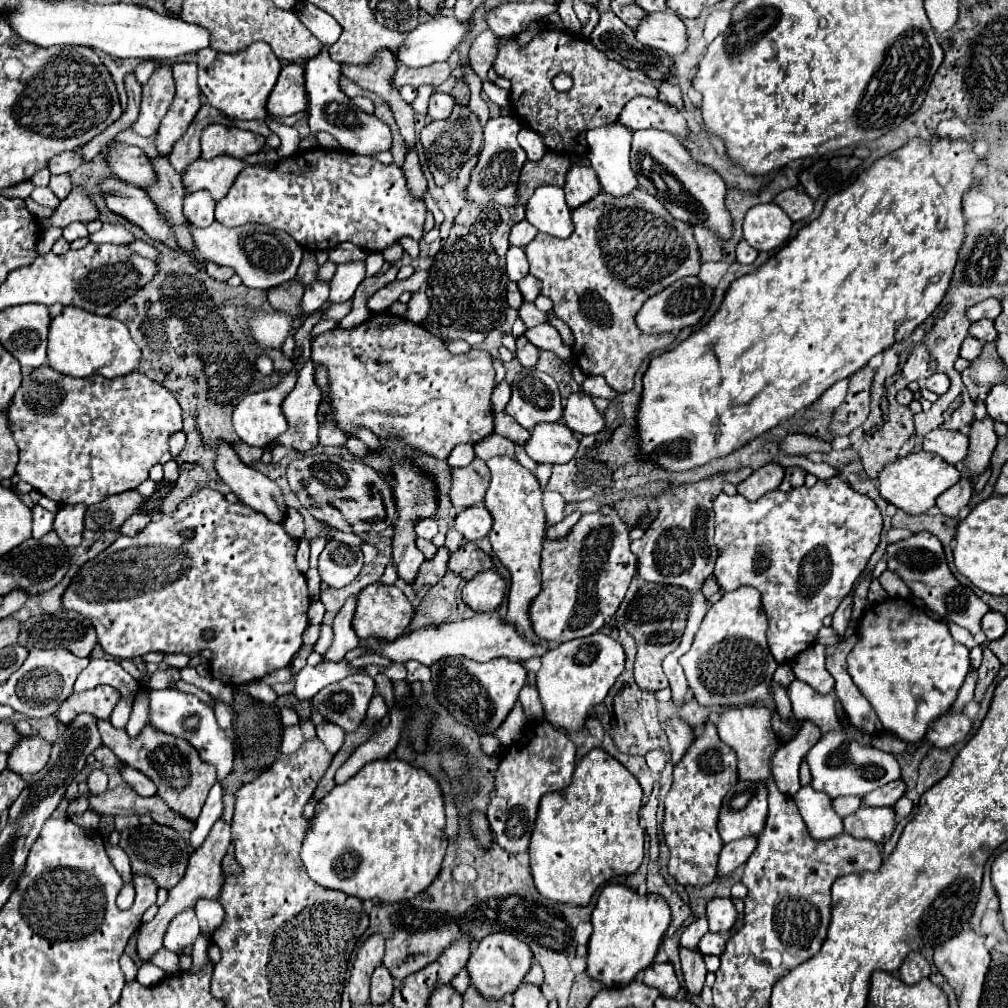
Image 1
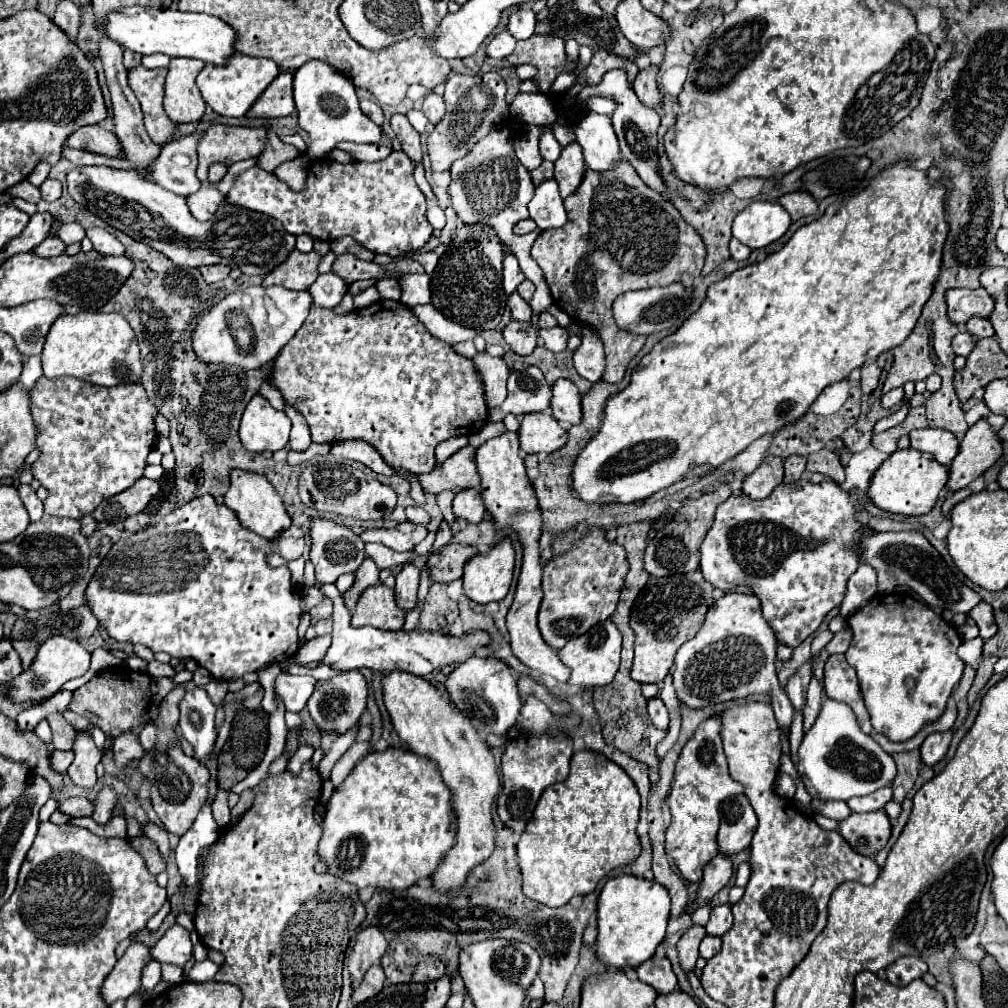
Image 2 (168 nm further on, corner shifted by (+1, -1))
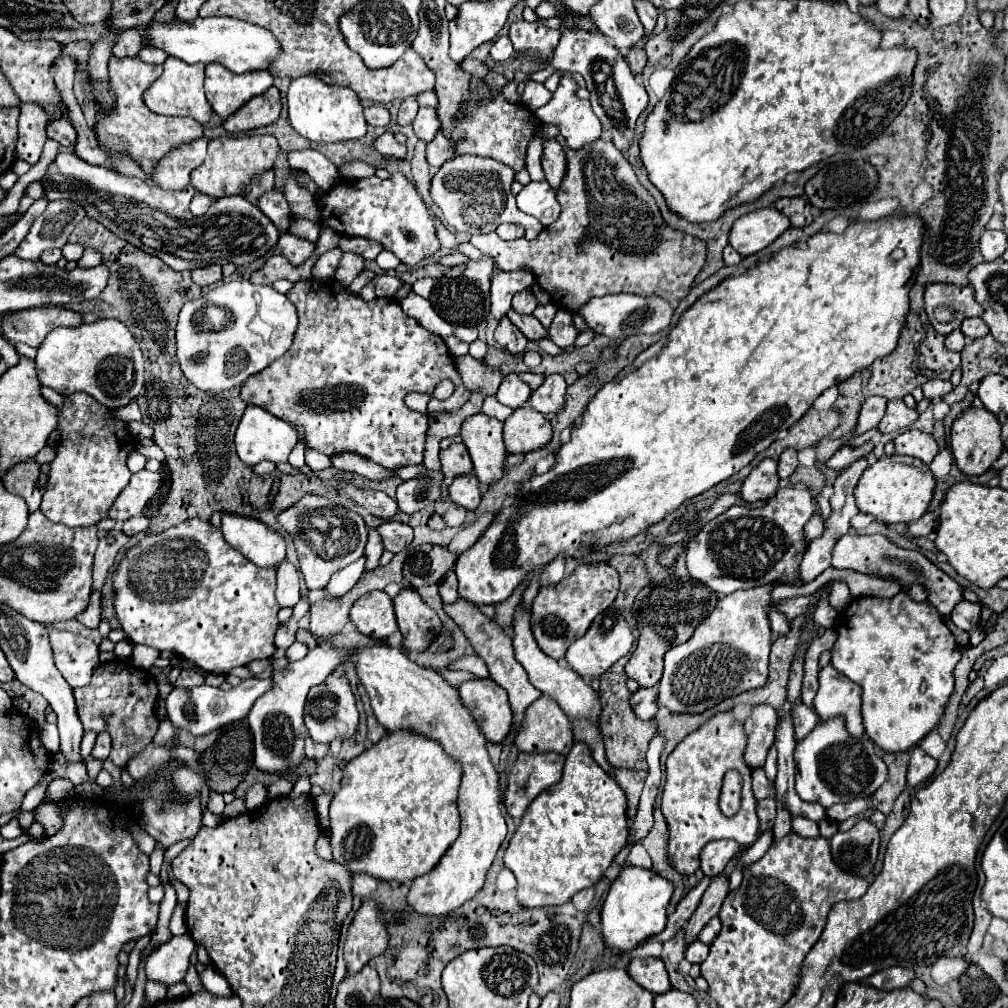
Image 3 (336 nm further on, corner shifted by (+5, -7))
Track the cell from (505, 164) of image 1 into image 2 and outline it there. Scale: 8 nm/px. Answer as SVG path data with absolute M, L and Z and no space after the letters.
M498 124L494 126L494 130L484 136L468 156L456 160L450 168L452 174L452 184L450 184L450 198L452 198L452 206L458 212L458 216L462 218L464 224L486 224L490 228L496 230L498 238L512 250L512 254L518 258L520 268L524 272L524 276L534 282L536 292L530 300L530 308L534 310L534 314L544 312L550 304L552 304L552 296L548 290L548 284L544 282L542 270L536 266L536 262L530 258L530 248L534 244L534 240L538 238L540 230L534 230L526 236L516 236L512 232L514 224L518 220L528 218L528 202L532 200L534 194L534 184L530 180L530 172L522 166L522 162L516 158L514 154L514 132L508 124Z

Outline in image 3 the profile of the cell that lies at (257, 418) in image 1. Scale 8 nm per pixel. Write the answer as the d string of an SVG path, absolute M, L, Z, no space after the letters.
M256 406L246 408L236 430L236 450L244 464L256 466L258 462L264 462L264 460L270 460L274 464L286 462L288 454L296 444L298 444L298 432L288 422L272 416L270 412L264 412L262 408L256 408Z

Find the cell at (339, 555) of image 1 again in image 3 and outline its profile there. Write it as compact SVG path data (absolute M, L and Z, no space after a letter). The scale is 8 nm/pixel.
M304 494L292 508L276 514L276 520L284 526L284 530L292 536L296 554L300 560L300 572L308 590L324 588L330 582L330 576L344 566L352 564L364 554L366 546L366 524L358 512L336 504L328 496Z

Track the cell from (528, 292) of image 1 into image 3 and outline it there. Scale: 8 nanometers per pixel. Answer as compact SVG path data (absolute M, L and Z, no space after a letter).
M530 290L516 292L516 296L512 300L512 310L518 314L532 314L536 306L538 306L538 300Z

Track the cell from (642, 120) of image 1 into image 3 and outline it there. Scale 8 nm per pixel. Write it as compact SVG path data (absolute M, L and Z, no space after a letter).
M640 46L630 48L630 52L626 54L626 60L628 60L632 72L634 72L634 74L640 74L642 68L646 66L646 52L644 52L644 48L640 48Z

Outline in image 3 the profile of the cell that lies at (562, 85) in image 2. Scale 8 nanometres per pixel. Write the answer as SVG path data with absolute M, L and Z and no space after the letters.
M529 80L520 100L522 100L522 104L524 104L528 110L534 112L538 106L544 106L550 98L552 98L552 92L548 92L548 90L544 88L544 84Z

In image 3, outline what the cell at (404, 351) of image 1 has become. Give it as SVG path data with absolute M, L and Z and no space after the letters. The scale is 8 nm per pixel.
M334 278L328 280L302 280L286 294L298 310L298 328L290 350L272 362L262 372L250 376L240 392L240 398L250 406L260 406L290 426L304 428L306 446L326 456L352 452L360 454L388 470L408 464L422 464L424 442L428 428L428 414L410 410L404 404L408 392L432 394L442 380L454 382L454 394L446 400L430 398L428 412L458 410L468 398L470 390L464 388L460 374L454 368L452 354L440 336L422 328L414 318L406 316L394 298L374 298L370 302L352 294Z

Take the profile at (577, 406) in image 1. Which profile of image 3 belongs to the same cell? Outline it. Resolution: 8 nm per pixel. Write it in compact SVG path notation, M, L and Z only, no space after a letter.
M560 374L546 376L544 384L532 392L528 404L530 408L542 412L544 416L554 416L564 408L564 398L566 398L566 382Z

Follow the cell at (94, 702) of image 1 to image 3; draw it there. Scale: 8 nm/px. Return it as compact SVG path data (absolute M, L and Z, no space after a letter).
M122 660L100 664L92 676L92 682L88 686L74 688L74 696L82 726L94 732L108 730L112 738L112 750L108 758L120 768L124 768L126 762L136 752L140 752L158 730L158 718L154 714L154 706L158 700L158 684L154 676L150 676L150 672L134 668L132 664L128 666Z

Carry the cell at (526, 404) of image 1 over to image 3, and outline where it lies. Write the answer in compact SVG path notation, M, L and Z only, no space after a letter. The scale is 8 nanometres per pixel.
M516 372L504 376L504 380L502 380L500 388L498 388L498 400L500 400L502 404L510 406L510 408L520 408L520 406L524 406L524 404L528 402L530 394L532 394L530 386L528 386L526 382L522 382Z

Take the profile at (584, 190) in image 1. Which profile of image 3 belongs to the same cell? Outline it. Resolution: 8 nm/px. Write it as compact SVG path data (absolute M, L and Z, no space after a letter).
M556 138L544 140L544 152L542 152L542 170L546 174L546 182L558 190L564 174L566 174L566 154L564 148L556 142Z

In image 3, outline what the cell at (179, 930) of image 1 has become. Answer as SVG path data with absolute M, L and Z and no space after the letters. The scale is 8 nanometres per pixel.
M190 934L174 936L170 942L158 946L146 958L146 976L148 980L160 982L164 986L172 986L186 976L190 954L194 952L196 942Z

